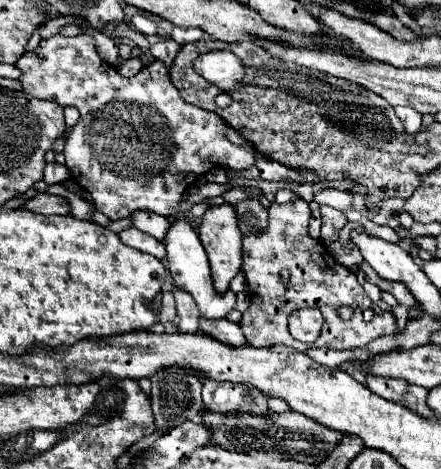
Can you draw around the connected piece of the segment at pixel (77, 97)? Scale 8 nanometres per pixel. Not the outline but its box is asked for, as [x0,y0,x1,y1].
[16,34,254,220]

